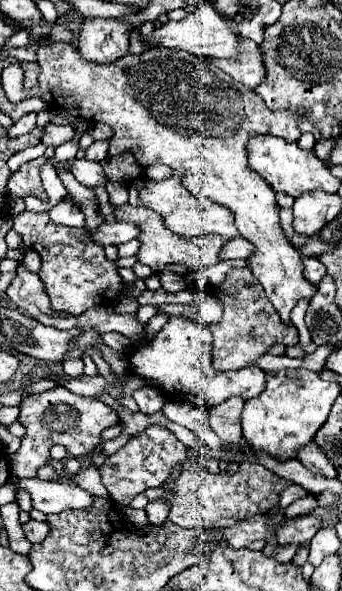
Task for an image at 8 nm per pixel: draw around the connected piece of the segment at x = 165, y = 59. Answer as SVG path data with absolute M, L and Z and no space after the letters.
M58 42L56 46L44 46L40 44L38 50L38 64L42 68L42 96L50 108L68 108L78 106L80 116L94 120L98 116L98 122L104 122L112 128L112 146L110 156L120 156L124 152L132 152L136 156L136 162L144 168L152 164L166 164L174 168L182 184L196 196L210 198L220 206L230 208L230 212L236 218L236 226L240 234L254 244L256 254L250 258L250 270L254 278L264 286L264 292L268 300L278 310L284 324L290 326L290 312L292 308L302 300L310 300L318 286L304 280L304 266L302 266L302 254L298 248L294 248L282 226L280 226L280 206L276 202L276 192L268 188L268 182L262 180L262 176L256 176L248 168L248 156L246 146L250 136L260 134L274 134L274 136L286 136L292 142L300 138L300 120L304 118L298 112L282 110L272 112L260 96L256 96L254 90L244 88L244 84L232 80L228 74L220 72L208 58L192 56L190 52L176 52L176 48L150 48L144 54L126 54L114 64L94 64L84 60L78 50L70 44Z

